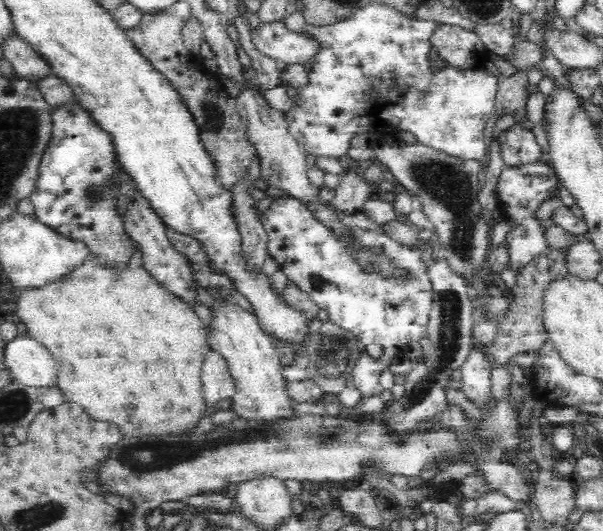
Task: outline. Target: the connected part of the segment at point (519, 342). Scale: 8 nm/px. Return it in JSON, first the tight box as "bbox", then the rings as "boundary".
{"bbox":[489,250,567,368],"boundary":[[[563,250],[540,251],[534,259],[531,259],[523,268],[519,269],[515,281],[516,285],[513,287],[515,298],[512,300],[509,316],[503,324],[498,325],[499,336],[495,339],[493,345],[489,347],[492,368],[505,366],[509,360],[519,353],[541,349],[547,339],[539,307],[542,287],[550,281],[550,277],[567,272],[566,264],[564,264]]]}

